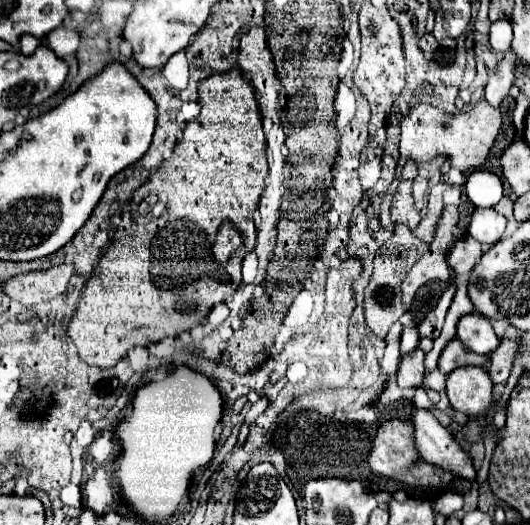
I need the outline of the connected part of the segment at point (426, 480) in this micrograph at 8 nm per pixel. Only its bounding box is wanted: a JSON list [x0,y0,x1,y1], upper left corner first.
[368,420,454,486]

